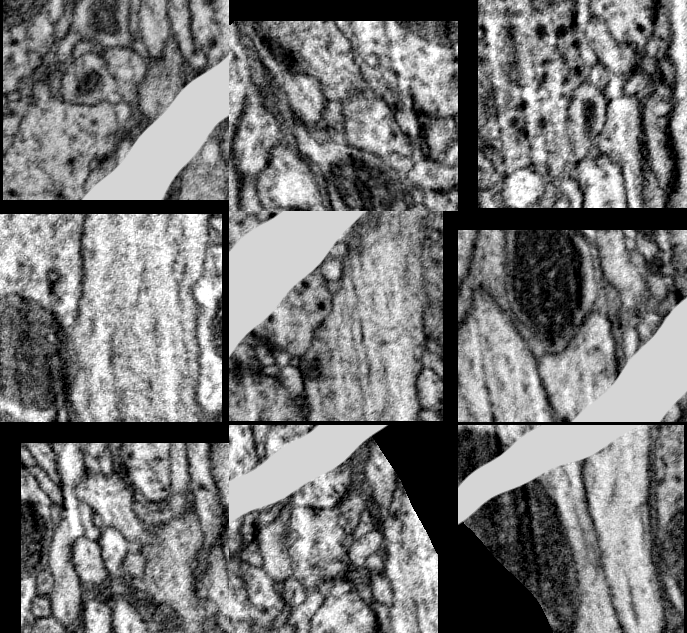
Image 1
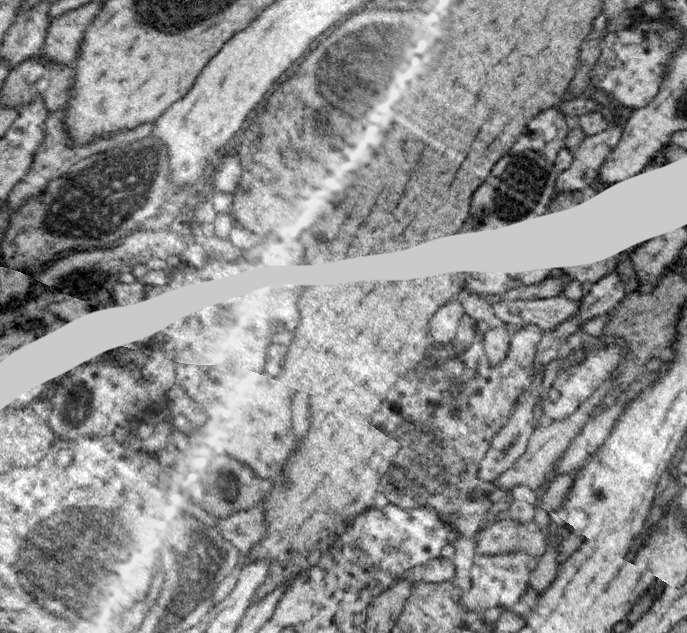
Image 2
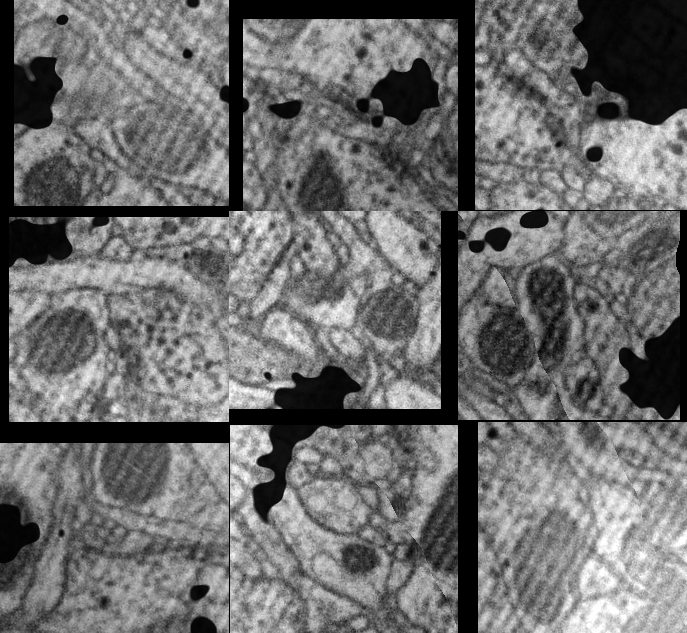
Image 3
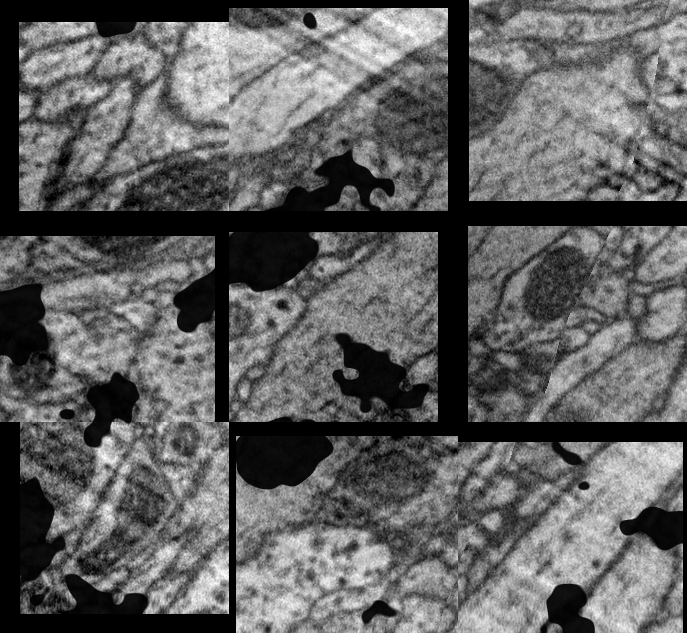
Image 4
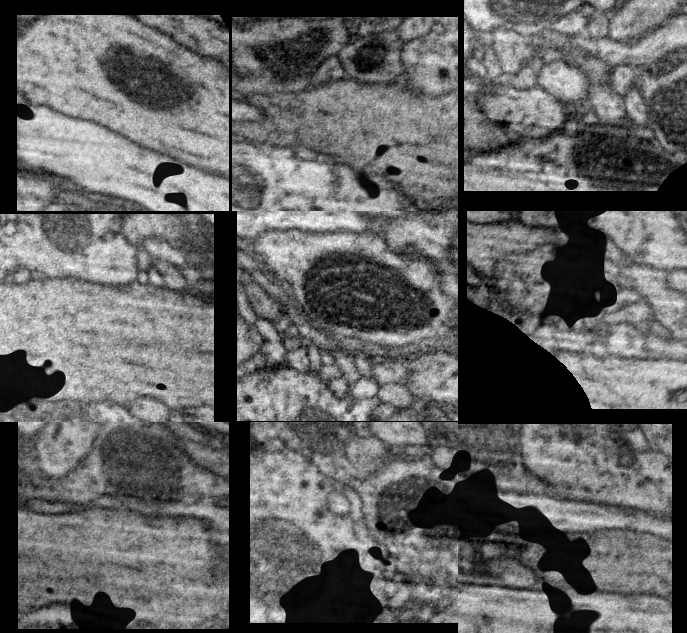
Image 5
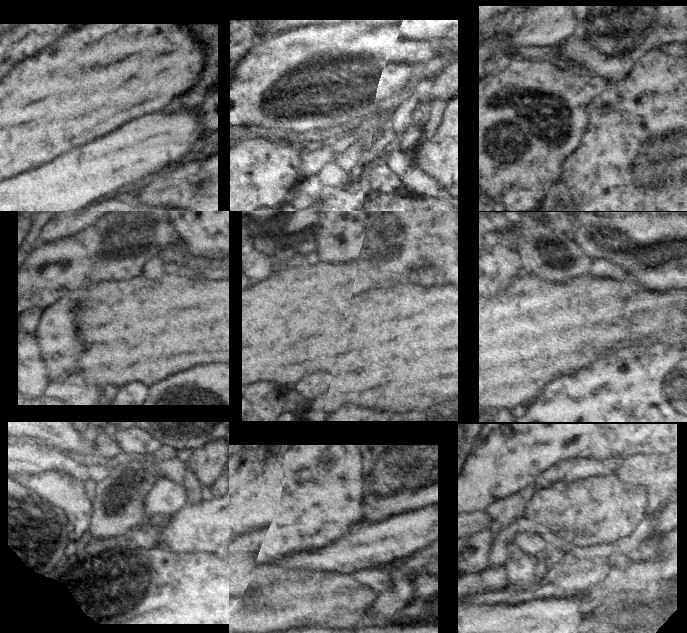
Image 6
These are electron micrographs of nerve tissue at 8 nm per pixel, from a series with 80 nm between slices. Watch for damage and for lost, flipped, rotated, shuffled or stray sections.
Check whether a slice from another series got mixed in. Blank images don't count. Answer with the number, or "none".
3

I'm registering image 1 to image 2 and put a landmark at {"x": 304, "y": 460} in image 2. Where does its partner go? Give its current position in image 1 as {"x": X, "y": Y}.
{"x": 125, "y": 141}

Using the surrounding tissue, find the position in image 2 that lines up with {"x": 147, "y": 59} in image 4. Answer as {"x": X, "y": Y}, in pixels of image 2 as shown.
{"x": 59, "y": 62}

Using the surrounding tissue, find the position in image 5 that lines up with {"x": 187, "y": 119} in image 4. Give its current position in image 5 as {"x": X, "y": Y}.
{"x": 432, "y": 248}

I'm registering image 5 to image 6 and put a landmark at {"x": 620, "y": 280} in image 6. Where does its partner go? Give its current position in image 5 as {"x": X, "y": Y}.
{"x": 310, "y": 75}

